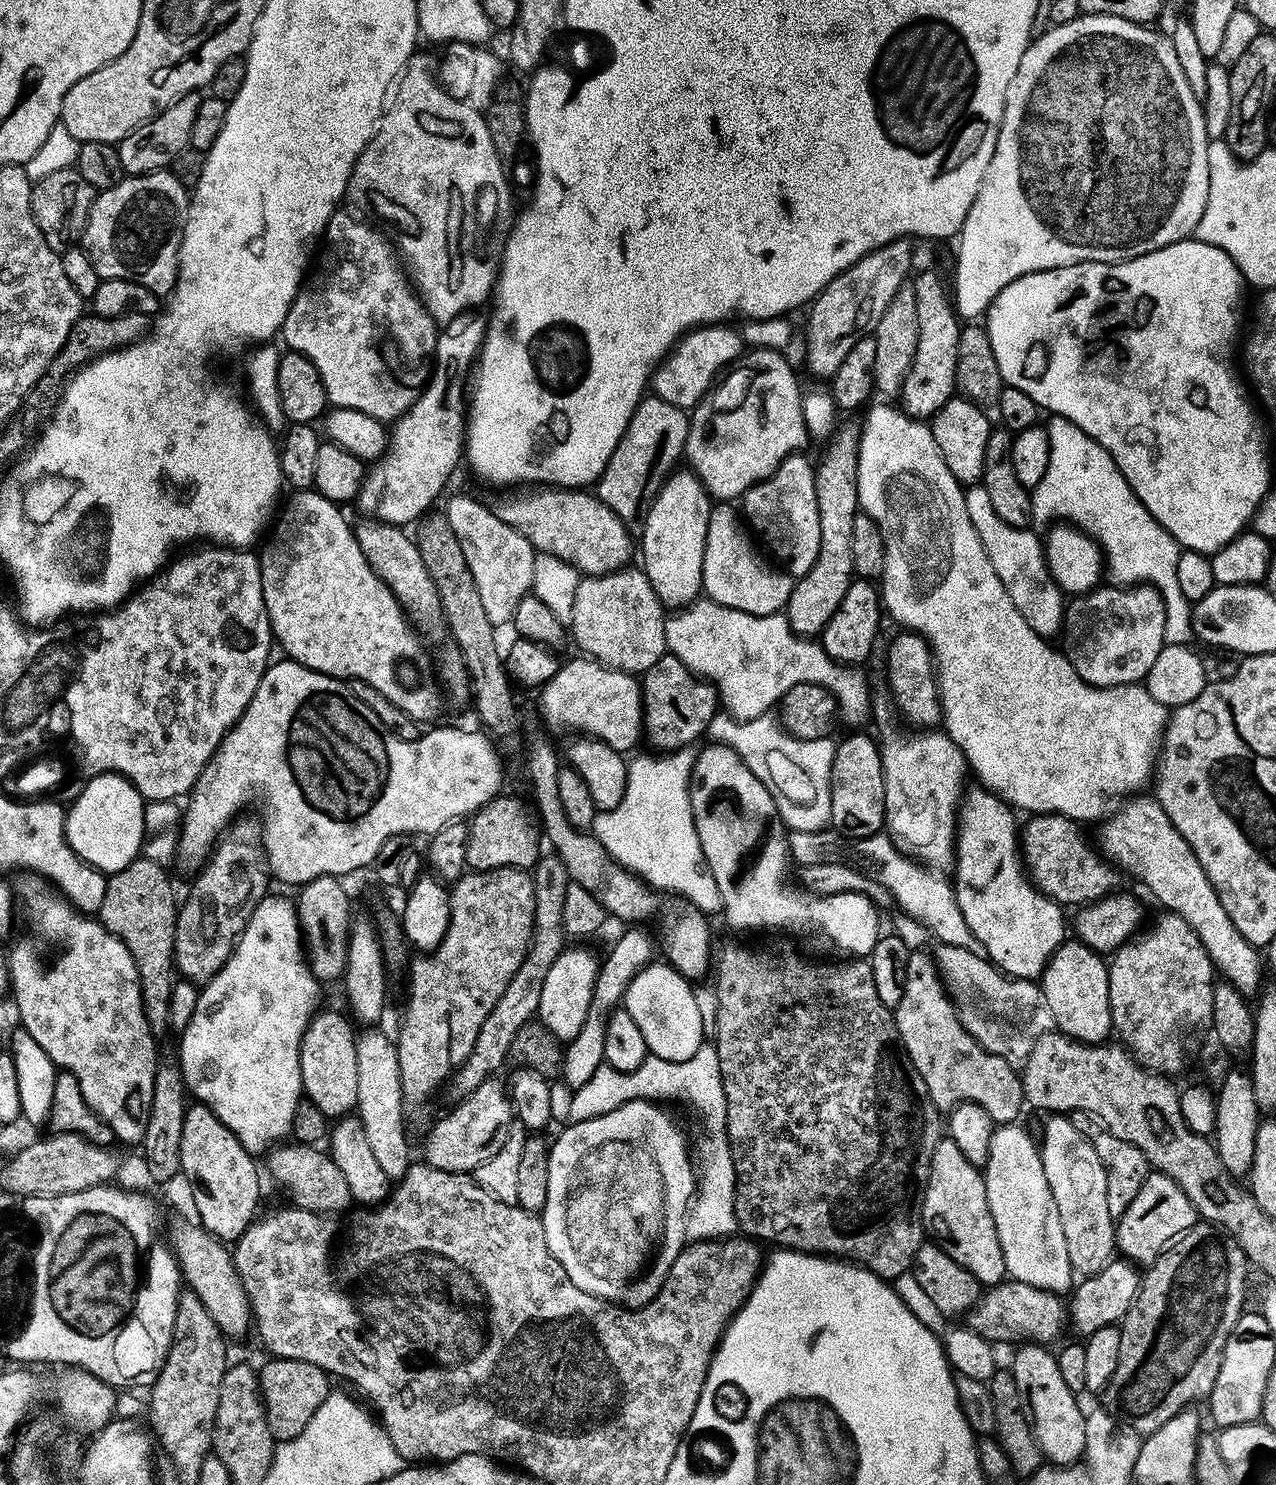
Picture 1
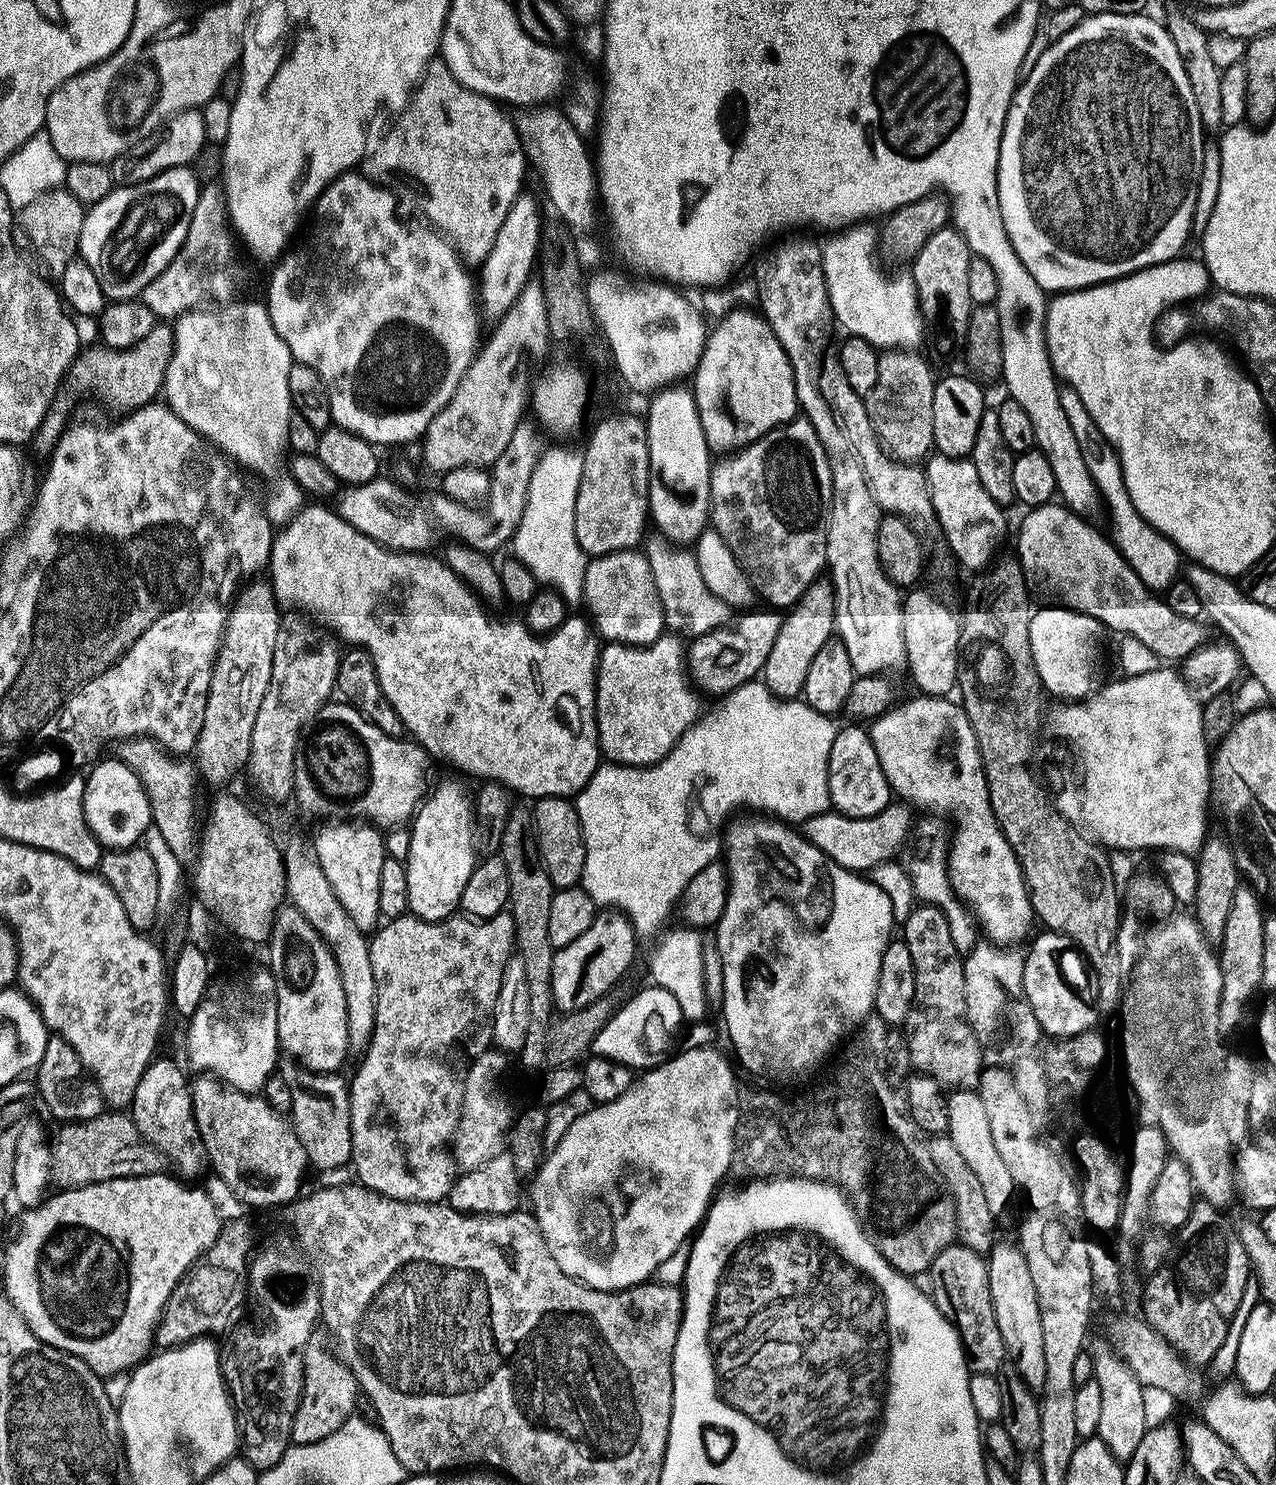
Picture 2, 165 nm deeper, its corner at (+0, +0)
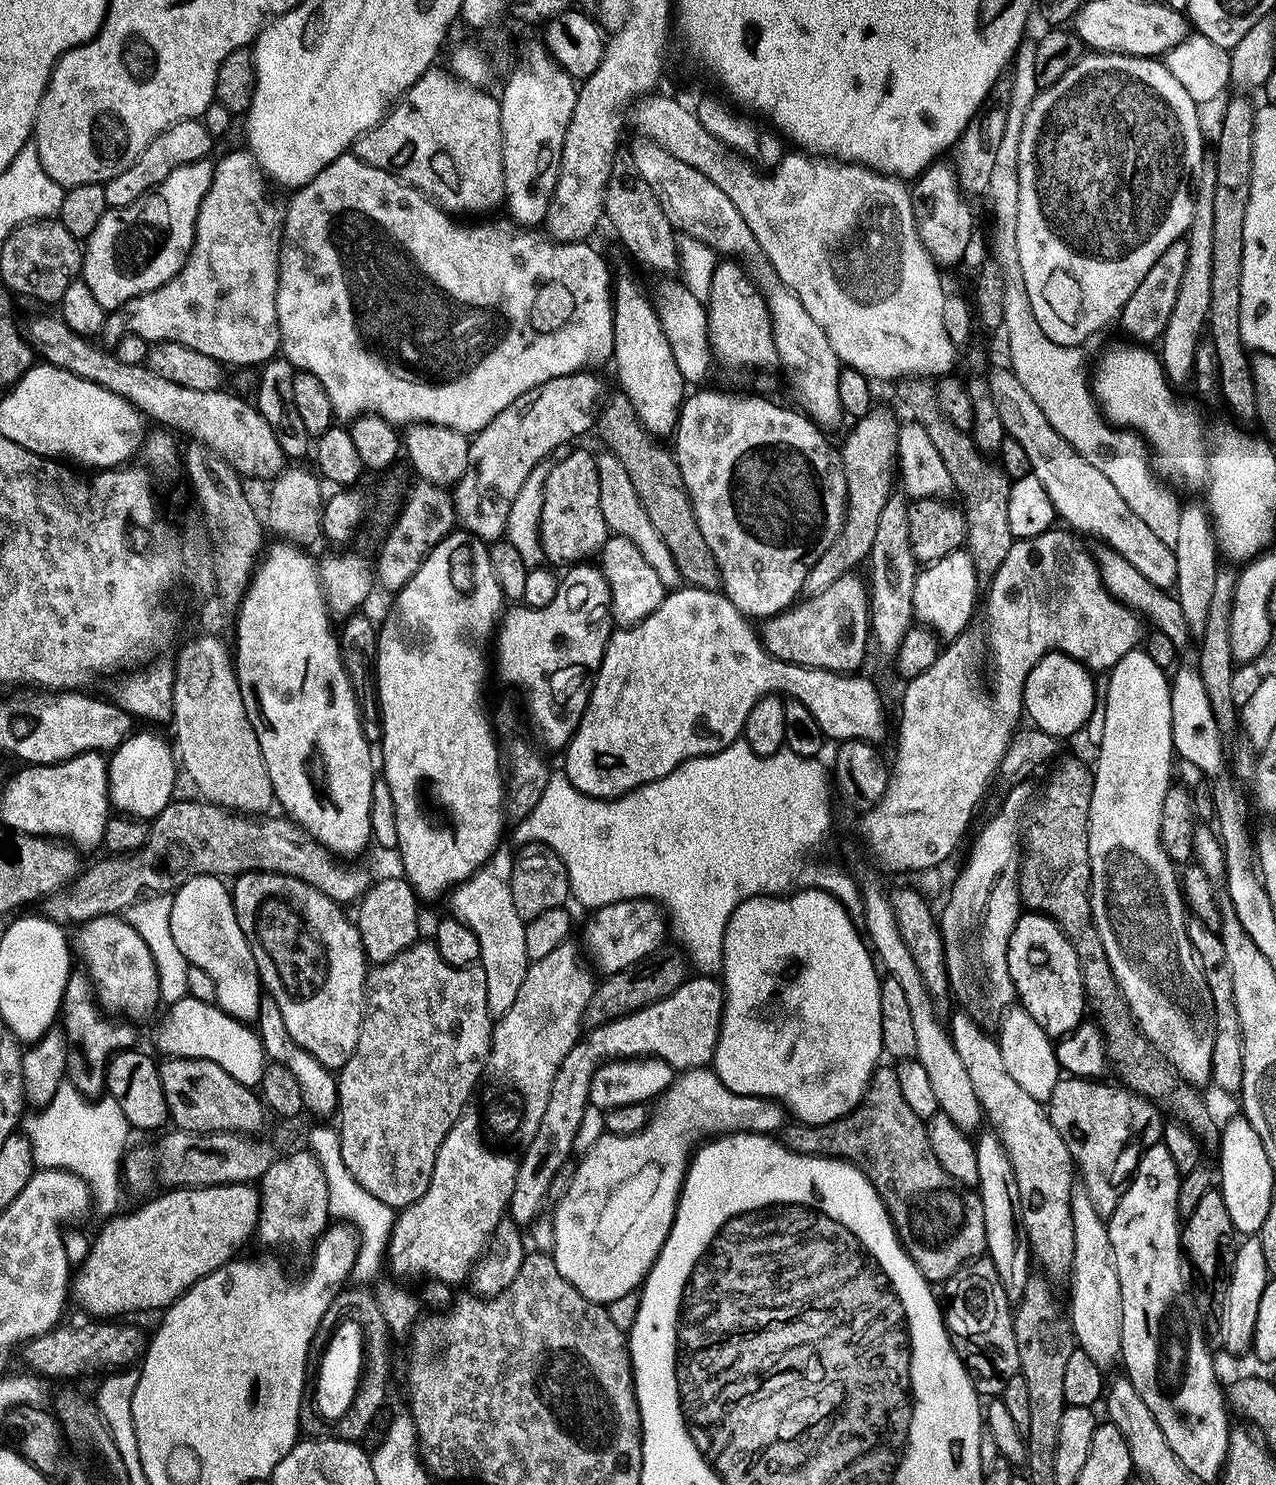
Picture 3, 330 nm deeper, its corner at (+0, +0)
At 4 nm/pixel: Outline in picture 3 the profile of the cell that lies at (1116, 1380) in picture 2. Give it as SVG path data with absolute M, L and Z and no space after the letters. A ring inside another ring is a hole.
M1080 1190L1072 1198L1072 1225L1074 1226L1074 1258L1072 1259L1072 1314L1071 1333L1075 1343L1098 1362L1102 1370L1120 1360L1120 1335L1122 1334L1122 1286L1118 1286L1118 1266L1114 1266L1114 1250L1110 1246L1110 1234L1105 1217L1097 1214L1090 1206L1090 1198Z

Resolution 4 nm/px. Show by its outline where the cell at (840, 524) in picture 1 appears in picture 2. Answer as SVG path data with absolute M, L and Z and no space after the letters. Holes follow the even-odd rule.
M817 578L802 594L802 598L781 619L778 638L770 646L770 658L762 673L762 683L777 696L779 700L794 700L803 693L806 674L818 650L833 639L836 631L836 595L827 579Z

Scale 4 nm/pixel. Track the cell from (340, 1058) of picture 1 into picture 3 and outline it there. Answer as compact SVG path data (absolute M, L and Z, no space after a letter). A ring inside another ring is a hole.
M245 872L235 877L230 891L238 926L244 928L252 942L260 983L267 995L278 1002L278 1010L282 1010L282 1019L286 1022L286 1030L290 1030L290 1038L314 1054L322 1066L333 1070L343 1068L350 1054L354 1054L354 1046L358 1046L366 995L366 957L360 945L360 932L349 913L347 916L341 905L314 890L314 886L277 872Z

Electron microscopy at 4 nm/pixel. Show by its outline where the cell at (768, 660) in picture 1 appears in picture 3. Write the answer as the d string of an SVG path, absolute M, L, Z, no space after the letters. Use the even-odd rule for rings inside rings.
M604 454L604 457L601 455L596 465L600 471L600 505L609 529L617 536L630 538L630 542L634 542L634 546L642 550L642 558L646 558L646 562L654 566L665 589L675 589L681 583L682 577L675 564L674 554L667 548L667 543L647 517L646 510L634 490L634 482L630 482L630 474L626 474L622 462L618 462L618 458L611 454Z

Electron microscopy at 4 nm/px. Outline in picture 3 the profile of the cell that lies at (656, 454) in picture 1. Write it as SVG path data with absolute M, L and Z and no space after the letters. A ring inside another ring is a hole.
M573 447L568 455L559 457L552 464L552 469L545 482L540 516L540 544L543 548L543 555L548 560L549 558L565 560L565 565L568 566L595 557L604 547L610 535L610 529L600 505L600 471L596 465L597 457L591 456L584 448L575 448Z

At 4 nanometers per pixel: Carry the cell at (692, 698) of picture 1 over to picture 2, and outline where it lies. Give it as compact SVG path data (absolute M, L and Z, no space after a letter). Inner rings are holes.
M776 610L756 611L745 611L741 615L744 617L736 625L733 623L731 626L716 628L712 632L695 637L687 645L688 678L705 697L723 698L738 690L738 686L749 684L763 673L766 658L770 658L770 646L774 646L774 638L778 638L782 616Z

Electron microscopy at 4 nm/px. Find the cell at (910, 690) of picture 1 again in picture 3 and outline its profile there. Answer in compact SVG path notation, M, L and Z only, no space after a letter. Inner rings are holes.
M961 550L959 552L951 552L946 554L946 558L938 558L934 561L933 564L924 564L923 567L919 569L919 572L916 576L916 581L914 582L914 594L913 594L913 610L915 612L915 619L919 621L921 625L925 628L932 629L937 636L940 637L941 641L951 642L956 639L957 636L960 636L963 632L969 631L970 625L968 624L972 620L972 615L975 612L978 612L978 604L976 608L976 584L978 585L978 577L976 575L976 566L972 561L972 556L967 550Z

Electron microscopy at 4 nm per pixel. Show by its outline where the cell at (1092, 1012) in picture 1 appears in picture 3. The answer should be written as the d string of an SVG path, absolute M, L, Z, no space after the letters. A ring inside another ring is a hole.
M1035 910L1018 918L1008 943L1010 978L1016 987L1019 1007L1028 1012L1051 1038L1063 1038L1085 1019L1086 997L1078 954L1056 922Z

